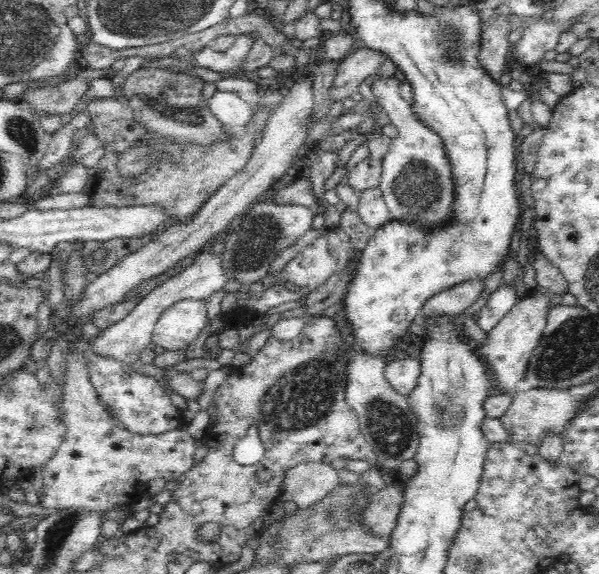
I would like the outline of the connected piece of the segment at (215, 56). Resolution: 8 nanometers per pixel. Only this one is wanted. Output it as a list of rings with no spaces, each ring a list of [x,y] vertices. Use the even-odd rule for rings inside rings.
[[[254,34],[236,35],[235,42],[224,51],[214,51],[209,46],[198,50],[191,58],[198,66],[215,72],[235,72],[246,59],[253,46]]]

